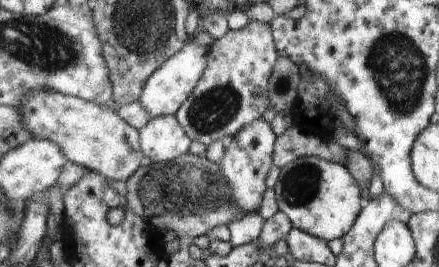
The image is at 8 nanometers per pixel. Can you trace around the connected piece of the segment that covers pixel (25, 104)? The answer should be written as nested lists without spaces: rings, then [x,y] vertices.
[[[33,89],[16,110],[35,139],[47,139],[56,144],[69,162],[123,182],[140,167],[144,154],[140,149],[139,131],[121,119],[115,108],[51,89]]]

